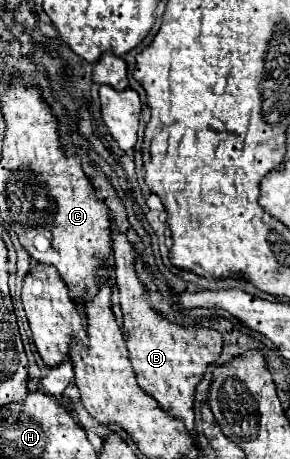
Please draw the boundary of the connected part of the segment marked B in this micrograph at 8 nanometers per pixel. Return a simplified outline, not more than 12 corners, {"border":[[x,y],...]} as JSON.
{"border":[[112,222],[114,278],[138,384],[194,432],[194,390],[222,352],[214,328],[150,306]]}

